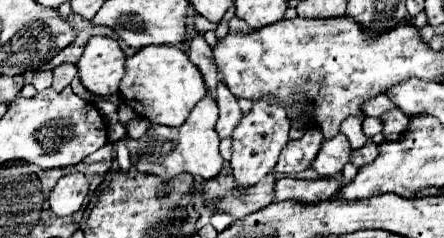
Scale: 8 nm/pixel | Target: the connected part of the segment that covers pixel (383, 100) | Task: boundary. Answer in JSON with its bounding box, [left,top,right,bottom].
[362,94,394,116]

